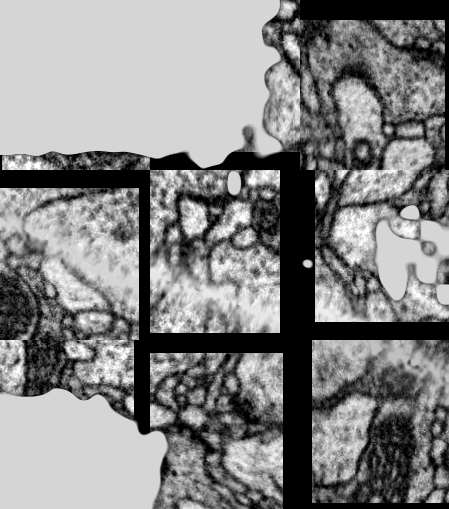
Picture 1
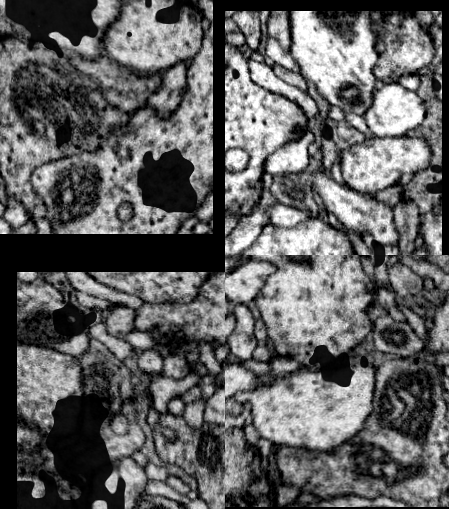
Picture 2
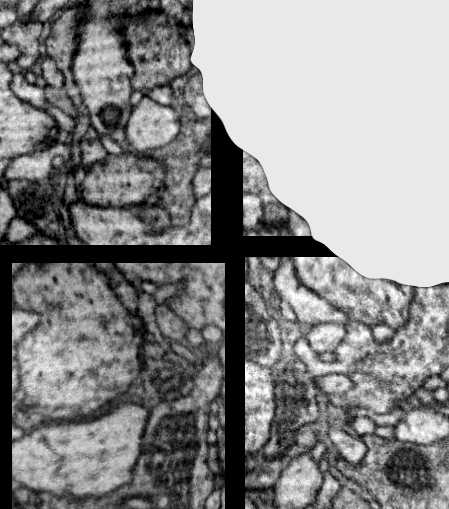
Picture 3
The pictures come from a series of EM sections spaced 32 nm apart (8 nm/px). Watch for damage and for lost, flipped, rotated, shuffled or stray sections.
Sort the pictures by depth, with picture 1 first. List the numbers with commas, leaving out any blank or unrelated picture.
1, 3, 2

